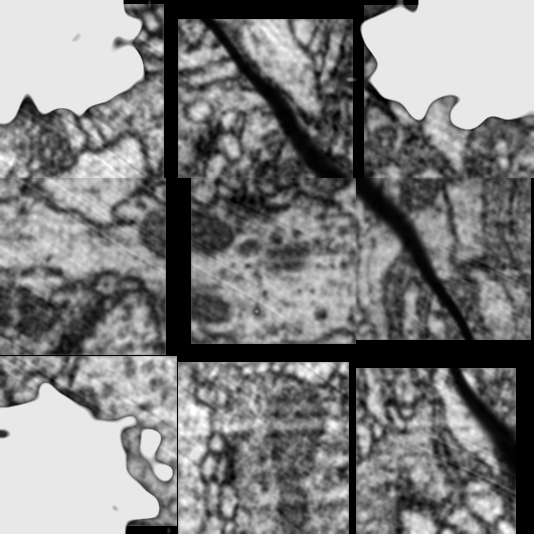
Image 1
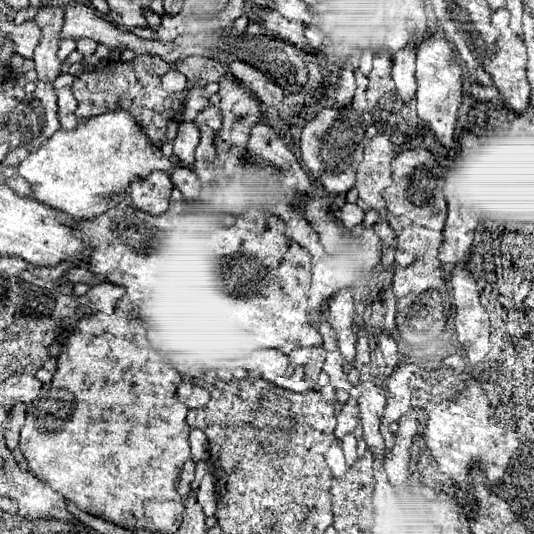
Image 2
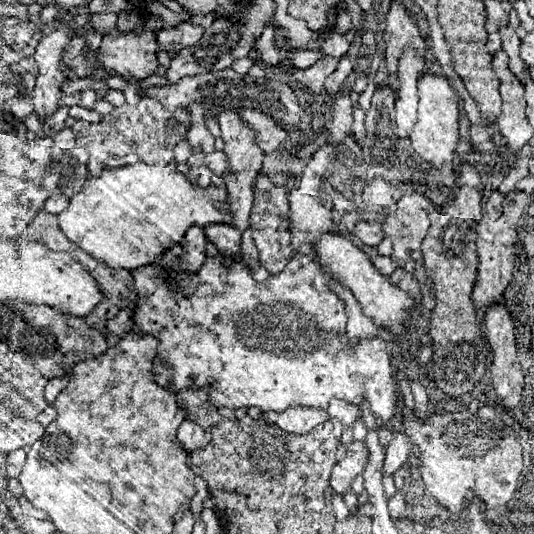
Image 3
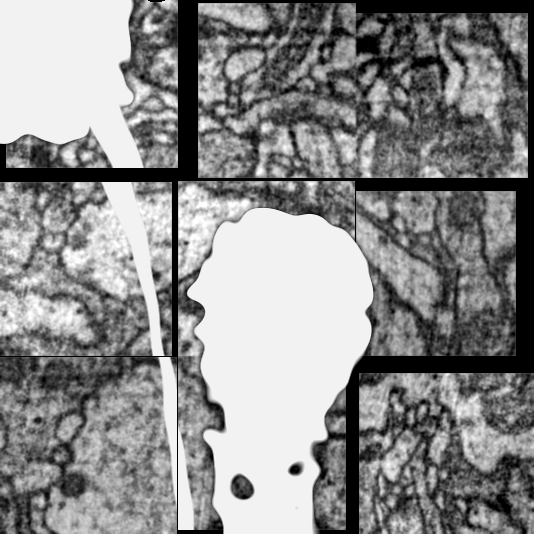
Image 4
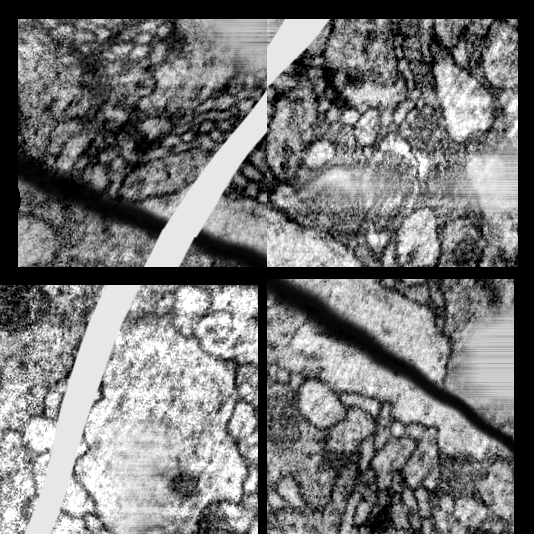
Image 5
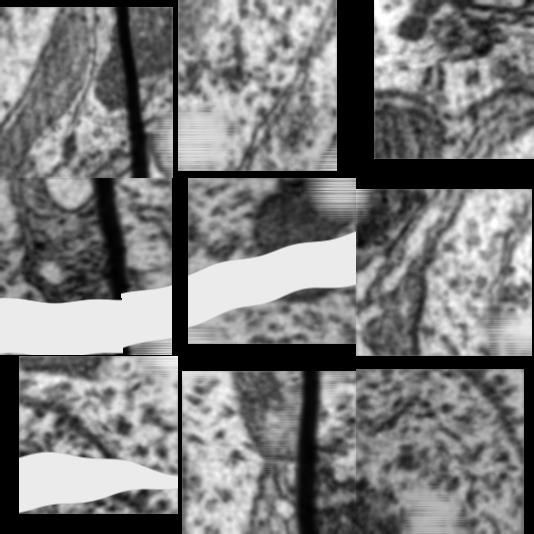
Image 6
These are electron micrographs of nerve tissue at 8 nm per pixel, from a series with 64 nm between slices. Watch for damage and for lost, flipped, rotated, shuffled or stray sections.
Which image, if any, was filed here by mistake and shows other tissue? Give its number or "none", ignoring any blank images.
6

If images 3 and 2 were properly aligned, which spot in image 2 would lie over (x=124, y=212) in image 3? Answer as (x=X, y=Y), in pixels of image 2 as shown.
(x=89, y=162)

